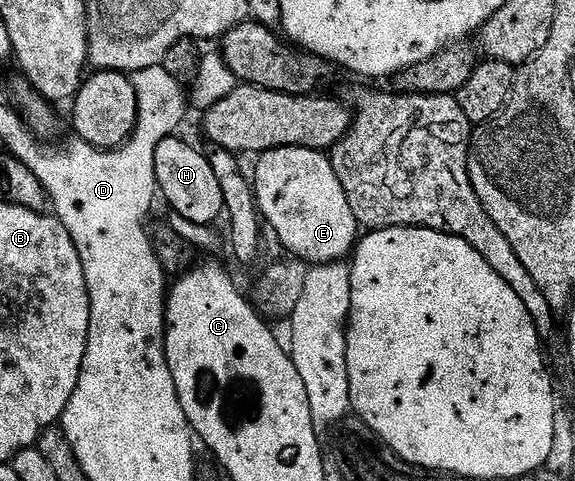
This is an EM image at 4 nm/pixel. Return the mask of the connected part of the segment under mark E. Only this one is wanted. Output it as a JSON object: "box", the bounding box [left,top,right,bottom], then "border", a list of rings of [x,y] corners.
{"box":[256,147,358,265],"border":[[[279,147],[263,152],[257,159],[256,206],[263,222],[272,226],[277,241],[289,251],[287,254],[308,265],[347,260],[358,242],[358,224],[331,158],[305,147]]]}

